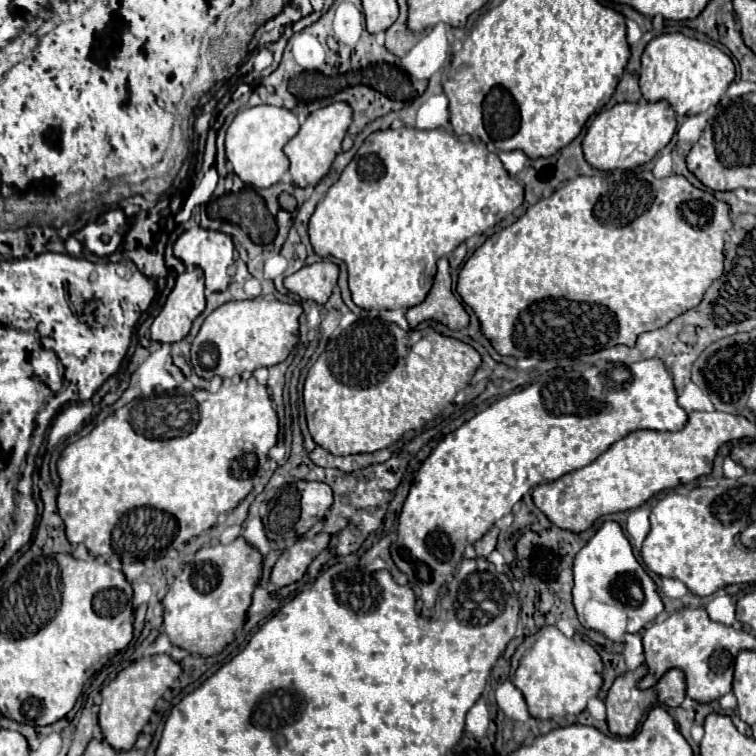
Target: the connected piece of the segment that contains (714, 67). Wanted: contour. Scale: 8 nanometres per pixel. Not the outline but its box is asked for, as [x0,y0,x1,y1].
[640,33,736,117]

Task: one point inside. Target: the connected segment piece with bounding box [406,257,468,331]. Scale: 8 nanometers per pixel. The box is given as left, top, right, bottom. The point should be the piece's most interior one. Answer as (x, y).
(440, 305)

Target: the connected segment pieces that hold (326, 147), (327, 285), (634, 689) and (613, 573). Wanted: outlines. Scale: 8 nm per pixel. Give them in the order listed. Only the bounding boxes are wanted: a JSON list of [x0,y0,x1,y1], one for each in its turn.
[[284,103,352,189],[284,261,338,305],[606,665,648,737],[574,521,664,643]]

